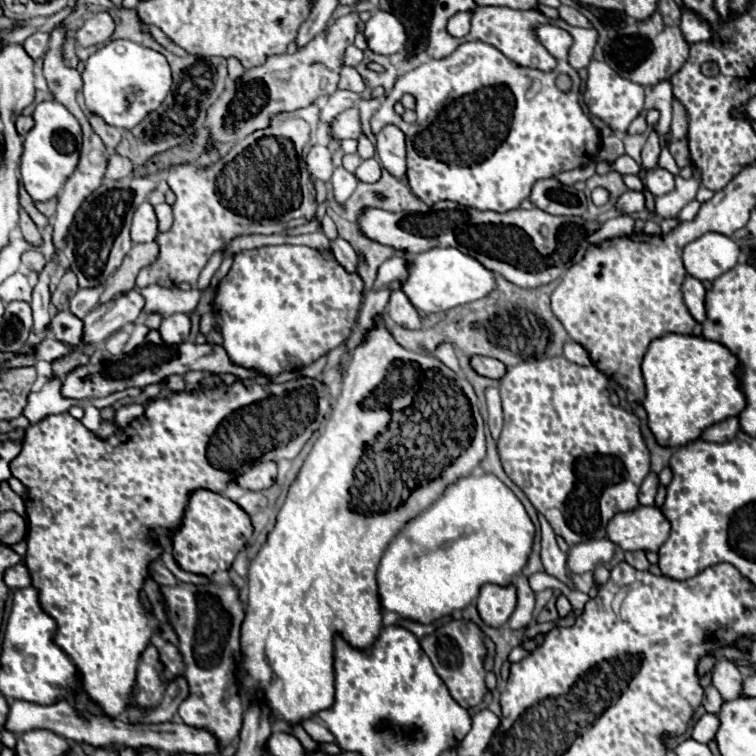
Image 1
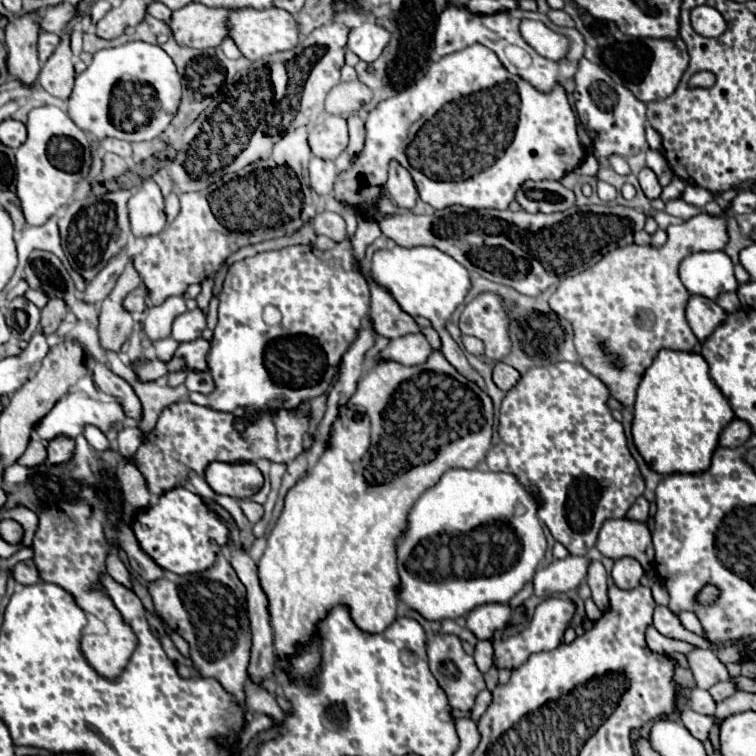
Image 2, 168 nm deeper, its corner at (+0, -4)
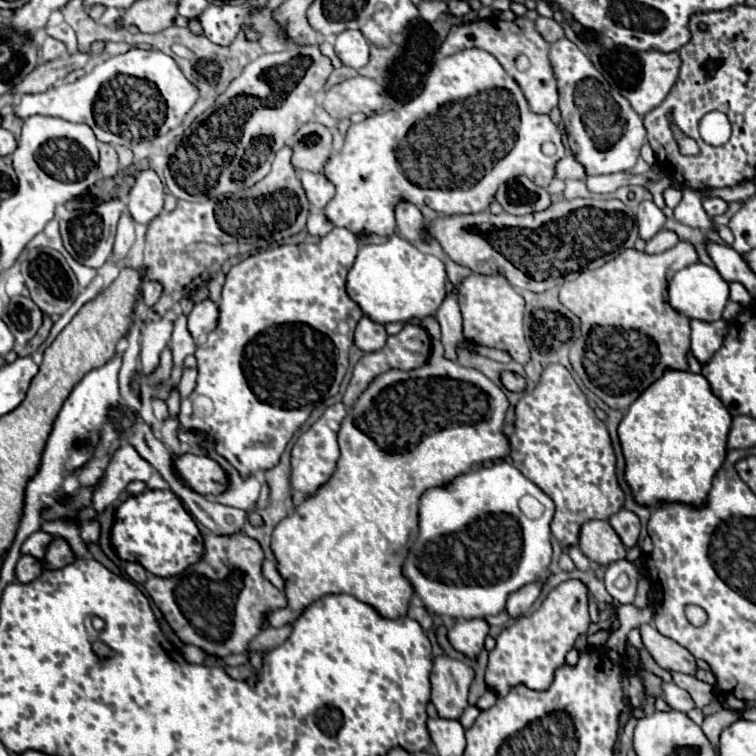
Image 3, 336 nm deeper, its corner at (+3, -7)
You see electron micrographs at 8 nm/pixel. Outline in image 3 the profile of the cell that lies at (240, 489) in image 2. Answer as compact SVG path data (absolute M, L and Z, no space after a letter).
M185 453L175 459L177 475L201 495L221 495L229 487L227 471L207 455Z

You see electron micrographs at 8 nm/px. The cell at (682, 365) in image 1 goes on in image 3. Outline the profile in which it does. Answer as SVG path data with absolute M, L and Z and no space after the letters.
M665 371L657 383L651 383L637 401L631 403L623 421L619 423L619 439L625 455L625 479L633 489L637 503L655 507L663 501L681 501L689 505L701 505L711 489L713 475L723 465L727 449L727 433L731 427L731 415L727 407L711 393L707 379L701 373L691 371Z

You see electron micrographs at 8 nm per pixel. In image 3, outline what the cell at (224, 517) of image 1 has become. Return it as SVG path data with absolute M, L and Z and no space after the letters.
M169 489L139 493L121 503L115 513L111 541L123 561L141 563L157 577L175 577L203 555L203 535L195 519Z

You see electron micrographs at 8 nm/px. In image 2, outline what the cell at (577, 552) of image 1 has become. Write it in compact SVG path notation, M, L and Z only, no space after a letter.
M570 554L564 560L554 560L546 568L538 568L532 580L534 596L548 598L552 594L562 594L576 588L586 578L588 564L590 558Z

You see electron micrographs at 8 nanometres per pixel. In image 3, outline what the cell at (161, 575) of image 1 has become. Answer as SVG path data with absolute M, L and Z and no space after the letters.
M125 563L125 573L135 583L141 583L143 585L147 581L147 571L139 563Z

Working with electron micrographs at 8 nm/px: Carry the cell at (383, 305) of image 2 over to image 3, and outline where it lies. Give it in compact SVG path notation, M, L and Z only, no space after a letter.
M363 317L355 329L355 345L363 351L379 351L387 341L385 327L381 323L373 323L373 319Z

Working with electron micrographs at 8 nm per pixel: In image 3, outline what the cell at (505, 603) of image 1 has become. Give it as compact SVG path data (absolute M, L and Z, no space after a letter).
M485 619L457 621L449 629L449 641L451 641L451 645L457 651L461 651L467 657L471 657L471 659L481 653L487 635L489 635L489 623Z

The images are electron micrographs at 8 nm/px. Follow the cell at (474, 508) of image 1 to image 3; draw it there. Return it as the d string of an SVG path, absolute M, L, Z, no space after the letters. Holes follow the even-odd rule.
M501 461L487 469L469 471L451 479L443 487L431 487L421 495L419 501L419 535L413 543L405 565L403 575L413 585L413 591L423 601L425 609L431 615L447 615L453 619L475 619L497 615L505 609L507 597L521 589L527 583L537 581L551 563L551 531L549 523L553 519L555 505L553 501L519 469L511 463ZM525 493L537 497L545 505L545 513L531 521L519 507L517 499Z

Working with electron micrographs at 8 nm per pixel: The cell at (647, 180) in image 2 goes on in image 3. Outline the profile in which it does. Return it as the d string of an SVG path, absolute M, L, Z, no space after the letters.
M647 199L647 201L643 201L639 205L637 221L639 221L639 235L641 235L641 239L649 241L663 227L665 215L651 199Z

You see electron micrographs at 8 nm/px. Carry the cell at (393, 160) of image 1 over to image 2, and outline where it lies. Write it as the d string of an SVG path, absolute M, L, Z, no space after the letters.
M392 162L390 170L388 170L388 196L392 198L392 202L402 208L402 210L412 210L416 200L418 200L418 192L414 186L412 176L408 174L408 170L400 168L400 164Z

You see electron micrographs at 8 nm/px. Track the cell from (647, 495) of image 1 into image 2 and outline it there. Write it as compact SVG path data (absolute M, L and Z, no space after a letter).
M640 496L632 506L630 506L630 510L626 512L626 518L628 520L636 520L636 522L646 522L646 518L648 518L648 502L646 502L646 498L644 496Z

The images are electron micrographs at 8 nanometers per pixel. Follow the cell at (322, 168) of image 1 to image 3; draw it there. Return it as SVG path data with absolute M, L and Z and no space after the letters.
M301 171L299 177L303 181L303 189L305 189L313 207L323 209L333 199L335 187L333 187L333 183L329 183L329 179L325 179L325 173Z

